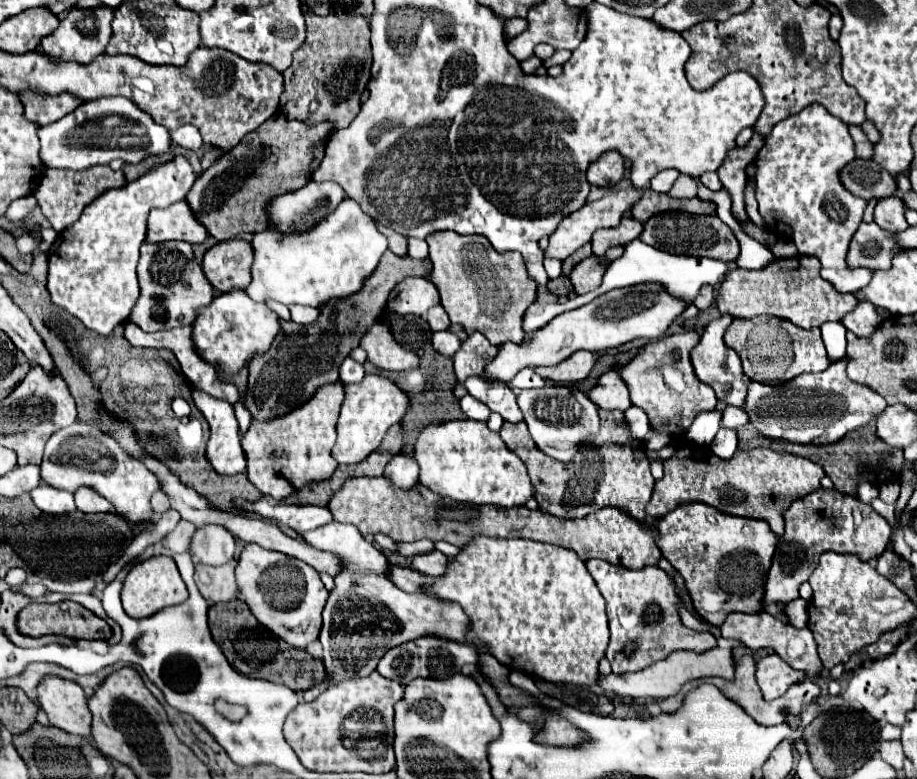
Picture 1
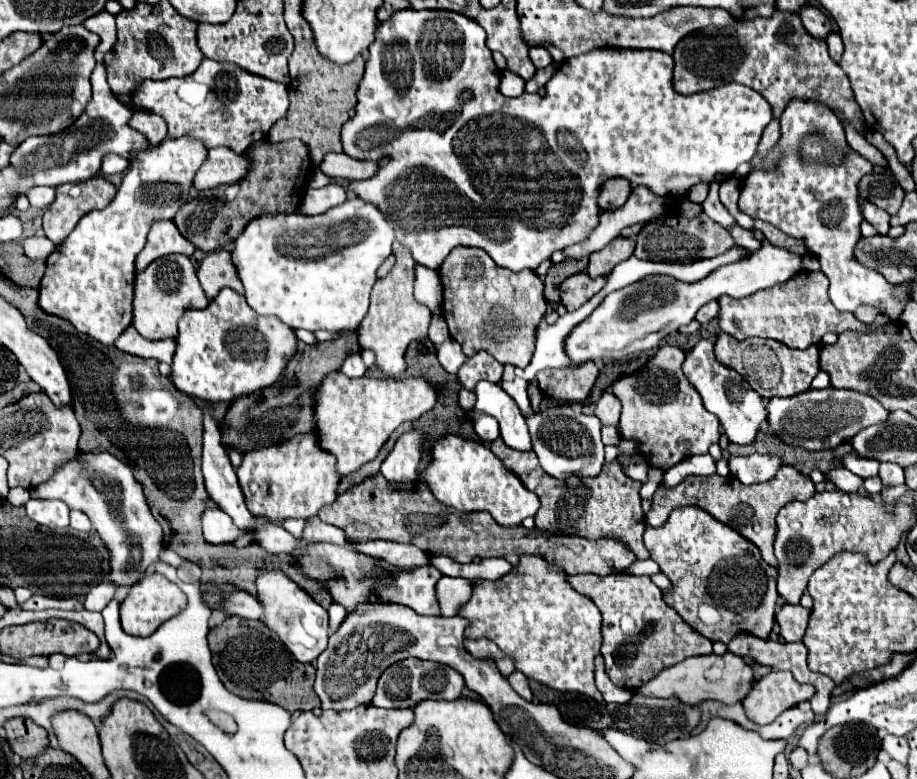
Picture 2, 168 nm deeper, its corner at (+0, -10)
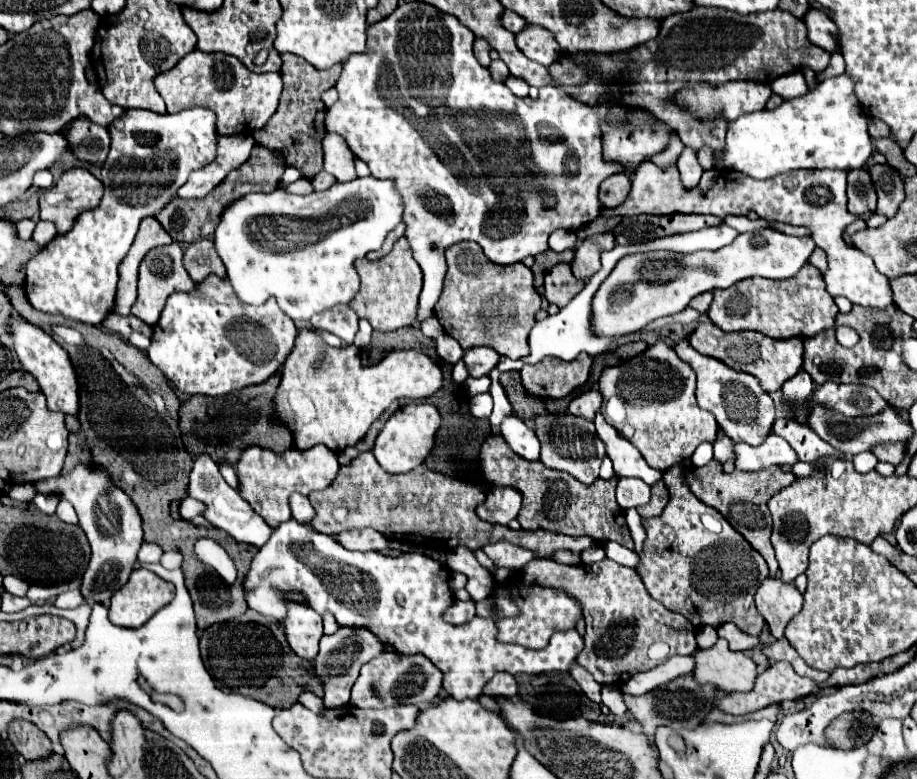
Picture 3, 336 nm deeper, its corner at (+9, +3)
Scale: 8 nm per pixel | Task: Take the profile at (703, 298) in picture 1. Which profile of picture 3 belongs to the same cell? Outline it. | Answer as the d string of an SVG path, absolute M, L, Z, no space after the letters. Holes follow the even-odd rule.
M704 292L704 294L696 296L696 298L692 298L690 306L694 310L698 310L698 312L706 312L710 308L710 302L712 302L712 292Z

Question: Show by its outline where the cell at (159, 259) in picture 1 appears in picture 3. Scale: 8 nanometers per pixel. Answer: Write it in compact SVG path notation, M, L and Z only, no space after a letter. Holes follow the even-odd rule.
M172 242L168 246L158 246L150 250L142 264L140 264L140 278L138 278L138 300L132 306L132 314L140 318L142 322L148 322L148 326L156 326L160 312L166 304L166 298L172 292L190 292L196 284L188 276L188 272L182 266L182 248L178 242Z

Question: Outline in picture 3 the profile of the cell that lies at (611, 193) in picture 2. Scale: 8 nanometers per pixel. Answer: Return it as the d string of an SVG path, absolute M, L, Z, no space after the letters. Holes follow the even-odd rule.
M624 172L612 174L600 186L600 202L604 208L616 208L626 200L628 192L630 192L630 178Z

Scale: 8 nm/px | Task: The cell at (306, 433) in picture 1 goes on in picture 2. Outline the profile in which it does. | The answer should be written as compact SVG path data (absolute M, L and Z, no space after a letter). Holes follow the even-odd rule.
M317 431L297 435L289 439L289 443L281 443L281 447L263 447L245 453L237 477L245 493L247 509L253 515L265 515L271 521L283 521L287 517L311 519L323 505L335 501L341 479L335 469L335 455L321 449Z

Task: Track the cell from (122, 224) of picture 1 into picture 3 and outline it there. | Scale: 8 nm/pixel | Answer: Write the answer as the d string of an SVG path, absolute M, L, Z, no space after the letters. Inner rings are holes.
M128 108L116 122L108 126L110 134L110 154L102 166L102 184L104 188L110 188L116 192L120 186L132 188L130 196L104 196L100 206L82 212L74 224L74 228L68 234L56 236L48 246L44 246L30 262L28 262L28 276L24 292L28 296L28 302L40 312L48 314L62 314L74 320L80 320L84 324L100 324L110 310L114 308L114 296L116 296L116 284L118 284L118 264L126 256L128 248L134 242L134 236L138 232L138 224L146 216L158 214L166 202L176 196L178 188L188 180L188 174L192 170L198 170L206 164L210 164L216 158L216 114L208 108L188 108L178 114L156 114L150 110L140 108Z

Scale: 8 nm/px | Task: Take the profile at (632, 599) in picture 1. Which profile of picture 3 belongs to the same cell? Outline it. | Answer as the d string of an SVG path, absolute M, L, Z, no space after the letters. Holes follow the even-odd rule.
M536 558L522 568L524 584L538 584L544 588L564 590L570 598L580 602L584 620L586 620L586 648L584 654L578 656L578 664L592 672L594 680L606 686L622 686L634 674L650 670L648 668L648 648L662 640L670 646L674 654L694 654L694 626L678 612L670 612L666 606L656 602L642 578L634 568L626 568L610 558L596 564L578 564L578 566L562 566L546 558ZM590 610L602 610L602 626L598 632L592 630Z

